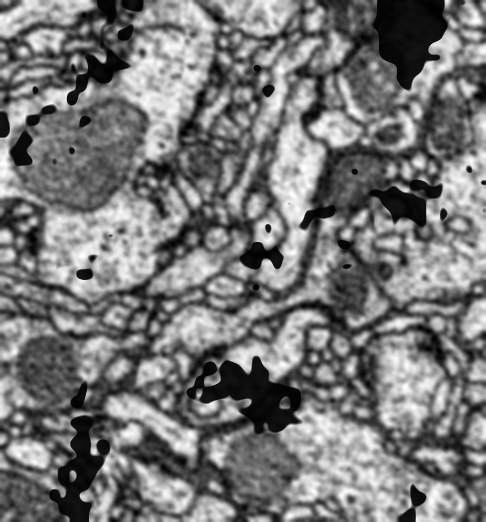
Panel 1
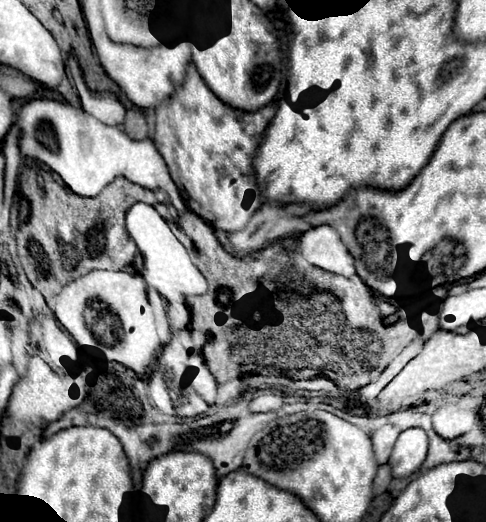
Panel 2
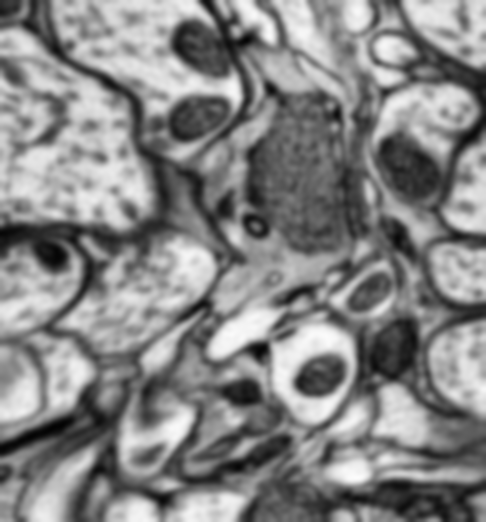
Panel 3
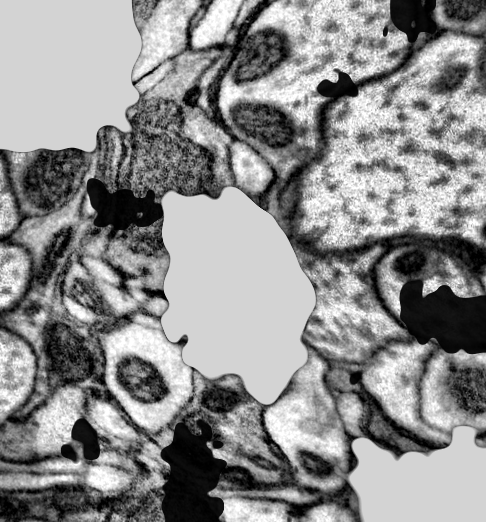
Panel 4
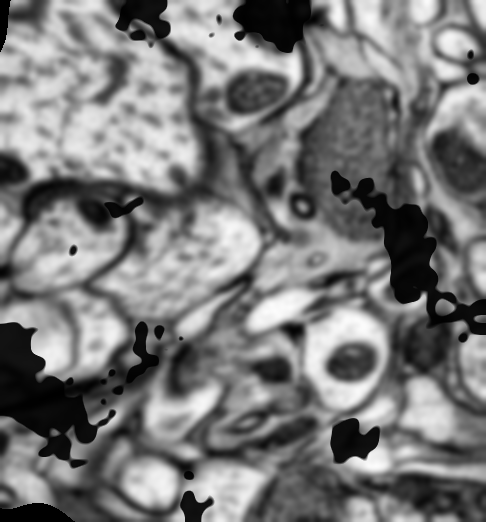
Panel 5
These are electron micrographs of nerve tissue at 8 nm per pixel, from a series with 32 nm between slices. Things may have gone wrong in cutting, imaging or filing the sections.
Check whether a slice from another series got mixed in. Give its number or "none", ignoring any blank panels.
1

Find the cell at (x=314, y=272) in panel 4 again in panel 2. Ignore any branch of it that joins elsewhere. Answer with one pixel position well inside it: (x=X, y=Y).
(x=209, y=148)

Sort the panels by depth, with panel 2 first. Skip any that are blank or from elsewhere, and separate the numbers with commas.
2, 4, 3, 5

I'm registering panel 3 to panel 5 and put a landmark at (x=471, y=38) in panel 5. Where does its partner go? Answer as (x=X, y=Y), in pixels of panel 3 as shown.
(x=406, y=42)

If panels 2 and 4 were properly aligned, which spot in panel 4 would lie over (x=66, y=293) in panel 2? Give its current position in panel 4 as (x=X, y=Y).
(x=164, y=420)

